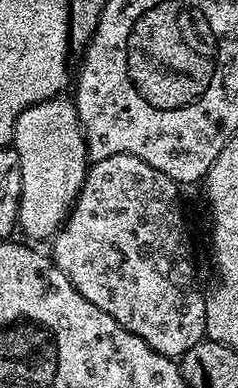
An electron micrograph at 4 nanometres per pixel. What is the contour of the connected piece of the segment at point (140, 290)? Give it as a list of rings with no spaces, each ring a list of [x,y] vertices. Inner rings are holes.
[[[114,155],[94,160],[87,168],[83,187],[79,191],[78,197],[75,198],[75,204],[71,206],[62,227],[55,232],[49,243],[51,258],[69,277],[69,281],[75,286],[77,293],[81,293],[81,297],[85,297],[85,301],[97,305],[97,309],[101,309],[101,313],[109,313],[109,317],[113,317],[113,321],[117,321],[117,325],[121,325],[129,333],[141,337],[141,341],[145,341],[145,345],[149,345],[157,353],[167,355],[174,360],[178,360],[179,356],[184,355],[189,349],[193,349],[193,345],[202,341],[207,333],[207,300],[204,292],[199,292],[199,287],[195,284],[195,263],[191,260],[191,239],[187,236],[187,219],[183,216],[183,203],[179,200],[179,191],[181,191],[180,184],[172,181],[165,173],[153,169],[153,165],[141,161],[141,157]]]

